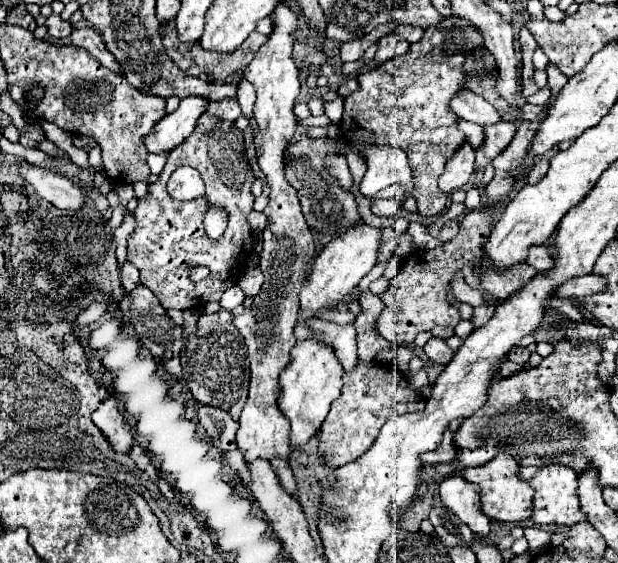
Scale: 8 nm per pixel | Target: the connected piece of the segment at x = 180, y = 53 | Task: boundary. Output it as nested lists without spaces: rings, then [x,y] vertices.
[[[175,20],[165,22],[159,32],[161,32],[161,38],[163,38],[165,52],[167,52],[169,58],[181,68],[181,72],[187,74],[187,76],[195,76],[195,78],[199,78],[199,80],[207,80],[207,82],[225,82],[237,68],[245,68],[245,66],[251,62],[251,58],[253,58],[253,54],[257,52],[257,48],[265,42],[265,36],[263,36],[263,34],[253,32],[253,34],[249,34],[249,38],[247,38],[237,50],[221,54],[221,52],[205,50],[205,48],[199,44],[199,40],[197,40],[197,42],[181,42],[181,40],[179,40],[179,34],[177,34],[177,28],[175,28]]]

